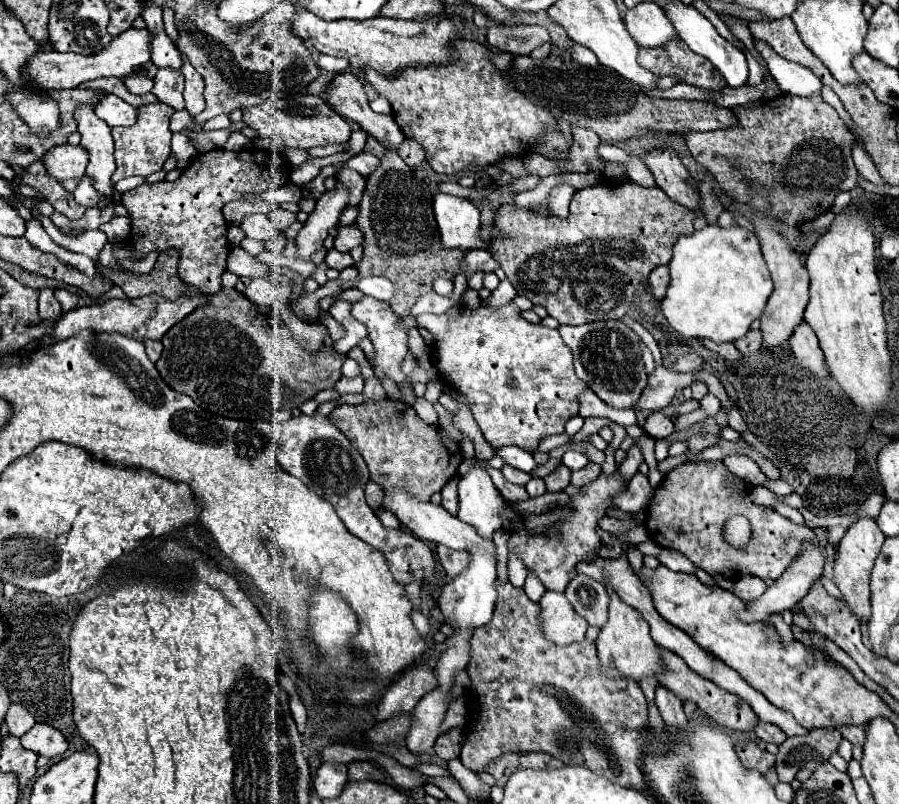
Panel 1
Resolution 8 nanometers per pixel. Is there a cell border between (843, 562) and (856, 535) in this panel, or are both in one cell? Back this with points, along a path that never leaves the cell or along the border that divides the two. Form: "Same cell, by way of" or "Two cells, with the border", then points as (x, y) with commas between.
Same cell, by way of (851, 548)

